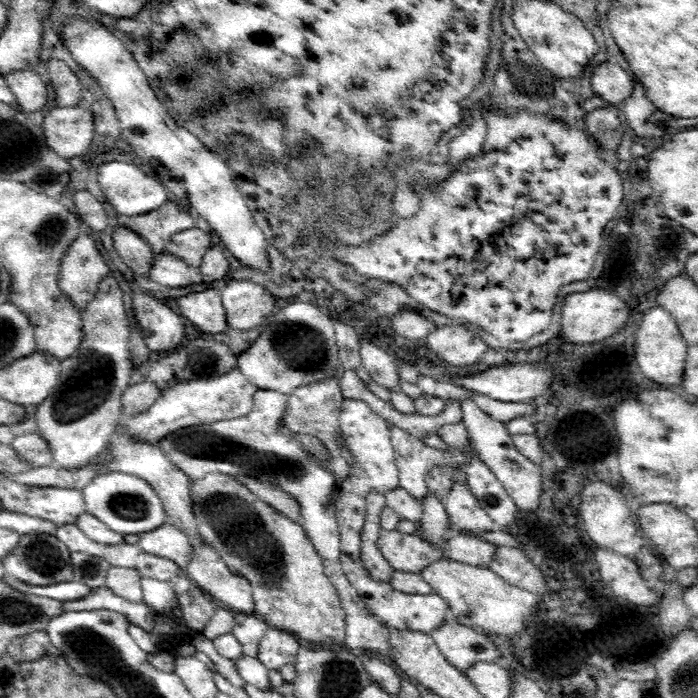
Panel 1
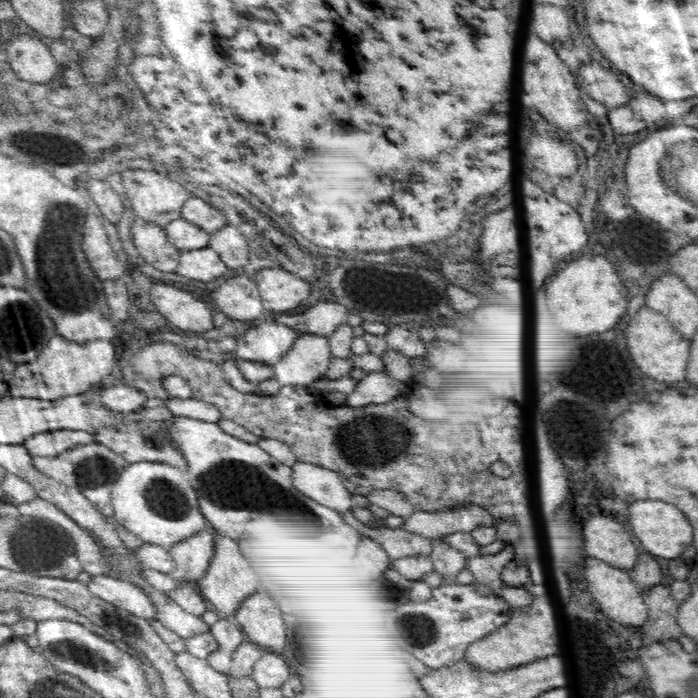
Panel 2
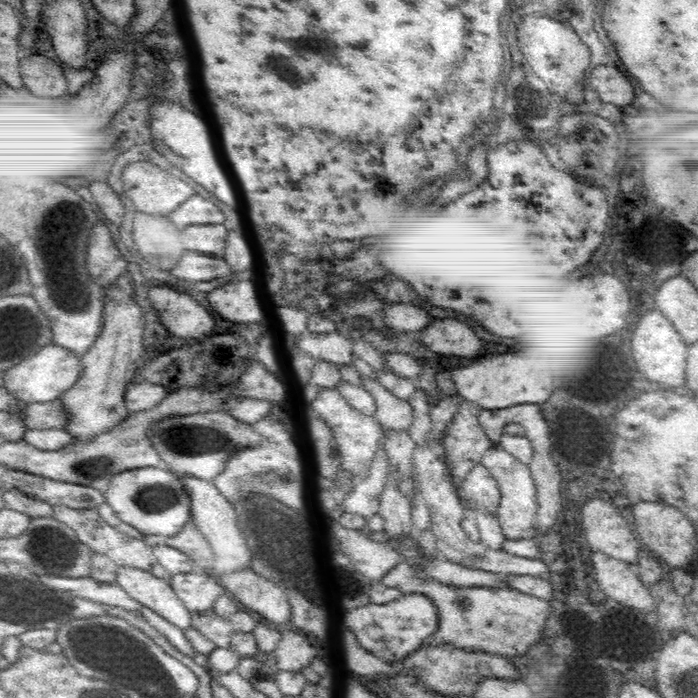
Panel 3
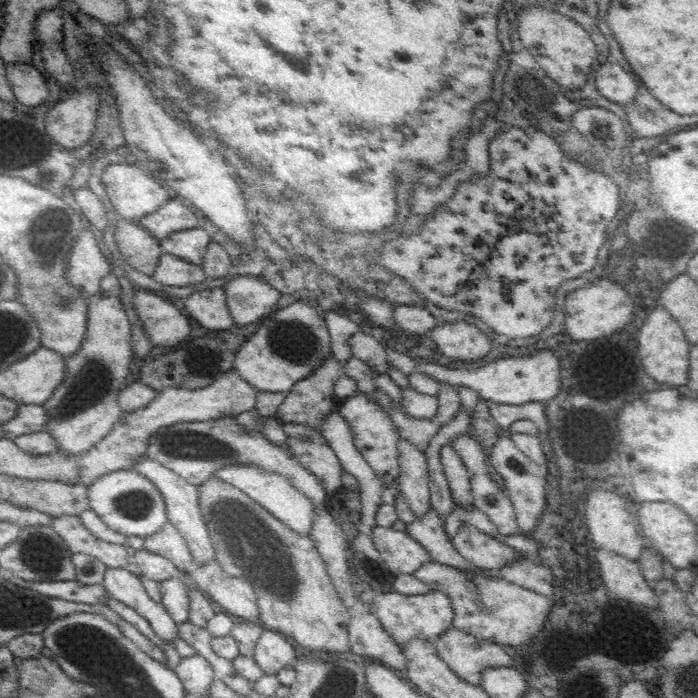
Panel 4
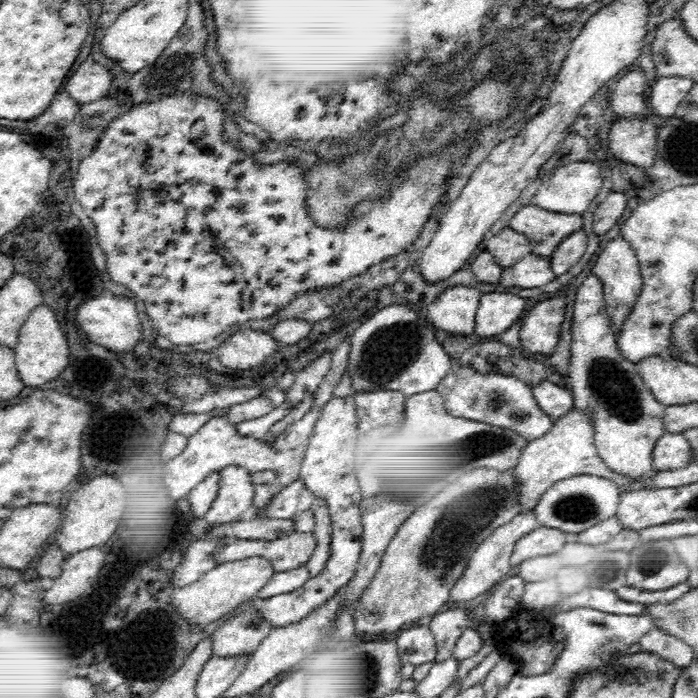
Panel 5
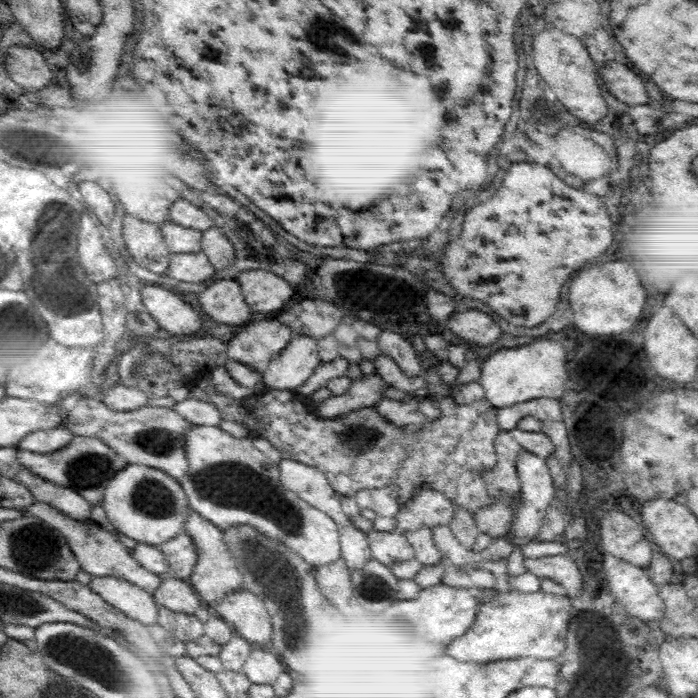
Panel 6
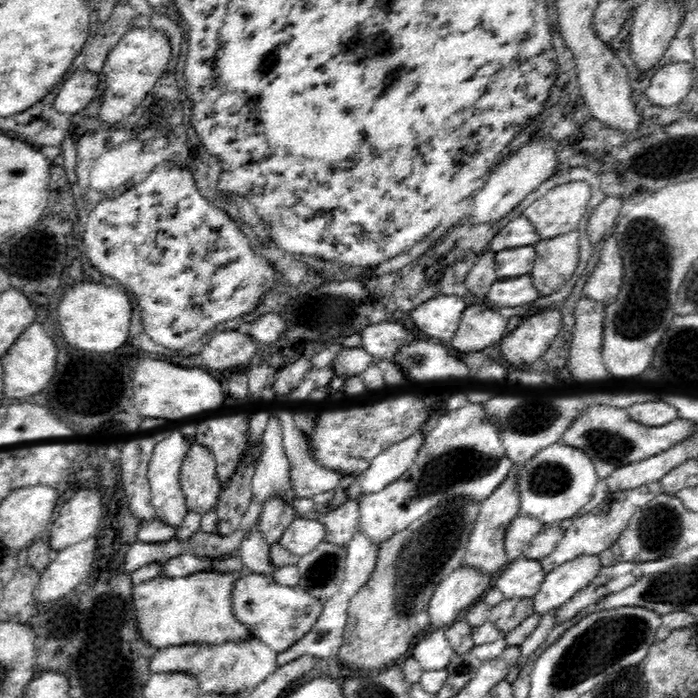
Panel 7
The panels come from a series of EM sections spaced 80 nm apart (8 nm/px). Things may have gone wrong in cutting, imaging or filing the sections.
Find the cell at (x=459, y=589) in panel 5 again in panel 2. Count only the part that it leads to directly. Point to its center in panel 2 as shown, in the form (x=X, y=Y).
(x=259, y=619)

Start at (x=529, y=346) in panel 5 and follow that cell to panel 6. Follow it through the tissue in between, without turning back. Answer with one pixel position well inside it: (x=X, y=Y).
(x=174, y=315)

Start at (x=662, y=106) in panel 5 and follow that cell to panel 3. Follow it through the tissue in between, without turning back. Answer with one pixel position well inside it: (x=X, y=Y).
(x=45, y=79)

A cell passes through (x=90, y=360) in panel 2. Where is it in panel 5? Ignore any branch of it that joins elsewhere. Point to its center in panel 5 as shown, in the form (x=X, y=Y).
(x=672, y=382)

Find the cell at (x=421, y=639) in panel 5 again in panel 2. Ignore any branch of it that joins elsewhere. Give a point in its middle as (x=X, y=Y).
(x=271, y=672)

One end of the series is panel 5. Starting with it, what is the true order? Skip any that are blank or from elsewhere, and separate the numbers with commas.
5, 1, 4, 3, 7, 6, 2

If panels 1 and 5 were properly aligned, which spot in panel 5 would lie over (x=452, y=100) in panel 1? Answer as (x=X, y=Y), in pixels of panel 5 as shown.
(x=245, y=100)

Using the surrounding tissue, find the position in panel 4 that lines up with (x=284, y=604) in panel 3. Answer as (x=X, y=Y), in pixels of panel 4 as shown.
(x=258, y=610)

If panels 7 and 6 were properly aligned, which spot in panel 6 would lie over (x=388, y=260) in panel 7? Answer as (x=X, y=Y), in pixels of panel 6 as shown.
(x=310, y=239)

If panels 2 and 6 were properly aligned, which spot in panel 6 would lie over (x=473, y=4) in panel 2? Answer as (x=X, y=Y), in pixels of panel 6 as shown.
(x=457, y=5)

